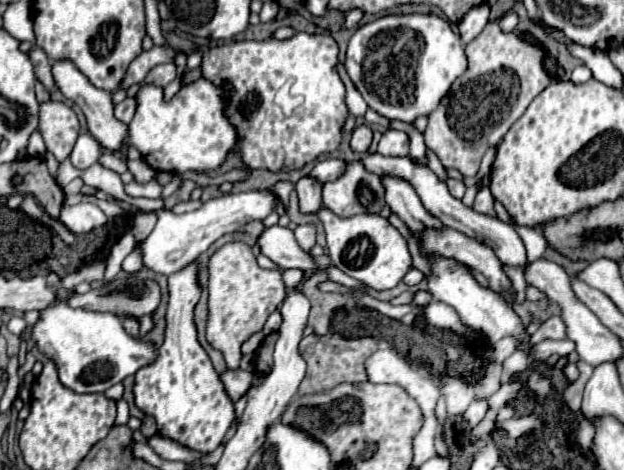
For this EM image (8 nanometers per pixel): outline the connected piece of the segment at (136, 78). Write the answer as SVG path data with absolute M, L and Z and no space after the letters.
M152 47L150 51L142 51L132 63L130 63L130 69L126 73L126 77L122 79L122 83L118 85L118 89L128 89L140 81L144 81L144 77L160 63L170 63L176 55L176 49L172 47Z

